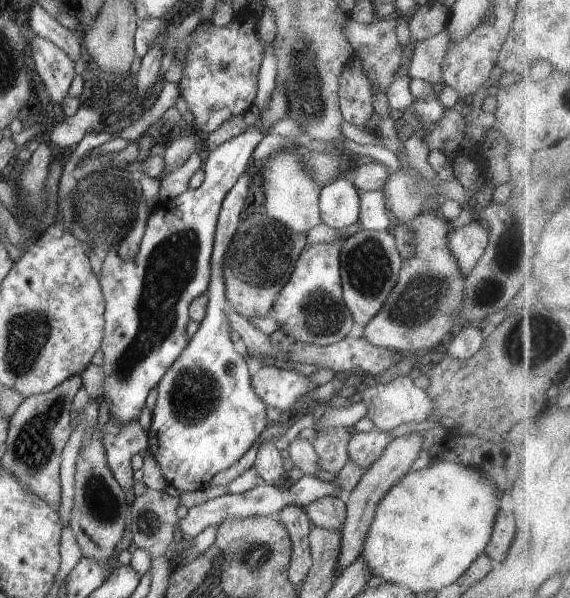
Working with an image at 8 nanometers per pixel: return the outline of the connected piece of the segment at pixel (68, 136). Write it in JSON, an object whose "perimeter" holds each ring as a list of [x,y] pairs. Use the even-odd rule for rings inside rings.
{"perimeter":[[[79,106],[74,116],[65,117],[63,122],[60,121],[52,126],[48,133],[50,135],[48,143],[56,148],[78,145],[86,133],[96,130],[101,119],[102,114],[97,111],[97,108]]]}

